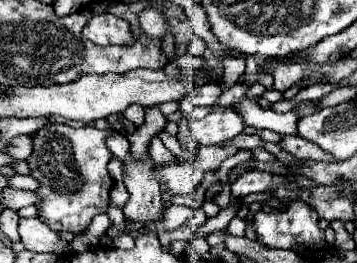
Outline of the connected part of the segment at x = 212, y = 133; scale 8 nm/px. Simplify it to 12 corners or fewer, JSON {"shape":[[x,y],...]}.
{"shape":[[233,108],[191,120],[199,144],[223,144],[245,130]]}

